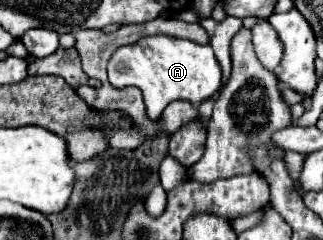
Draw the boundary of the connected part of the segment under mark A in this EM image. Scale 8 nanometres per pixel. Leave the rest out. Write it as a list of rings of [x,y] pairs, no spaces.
[[[153,35],[137,41],[137,45],[119,47],[109,69],[109,81],[113,87],[135,85],[143,91],[149,117],[161,117],[163,109],[171,101],[189,101],[193,105],[211,99],[221,89],[221,65],[215,59],[211,45],[197,45],[187,39],[175,39],[167,35]]]

